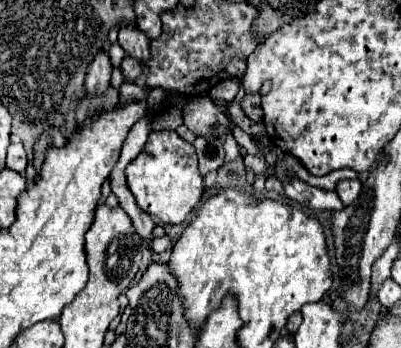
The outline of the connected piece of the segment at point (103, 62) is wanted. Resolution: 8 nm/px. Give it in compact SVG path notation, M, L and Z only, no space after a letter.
M105 50L97 52L91 66L87 68L87 76L85 76L85 88L89 94L101 94L107 90L109 86L109 78L111 78L111 62L109 62L109 54Z

